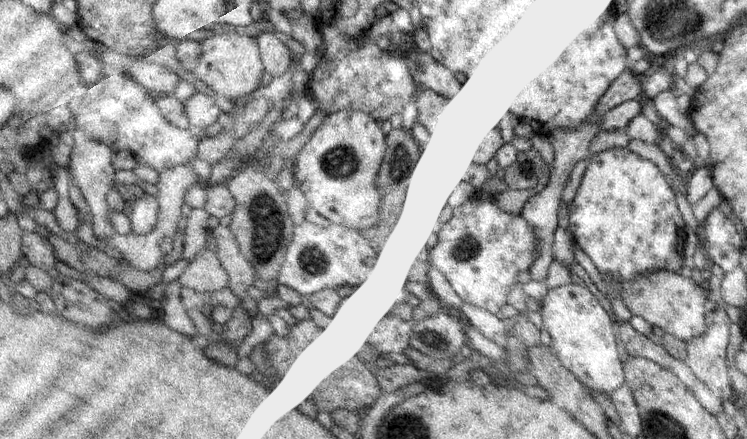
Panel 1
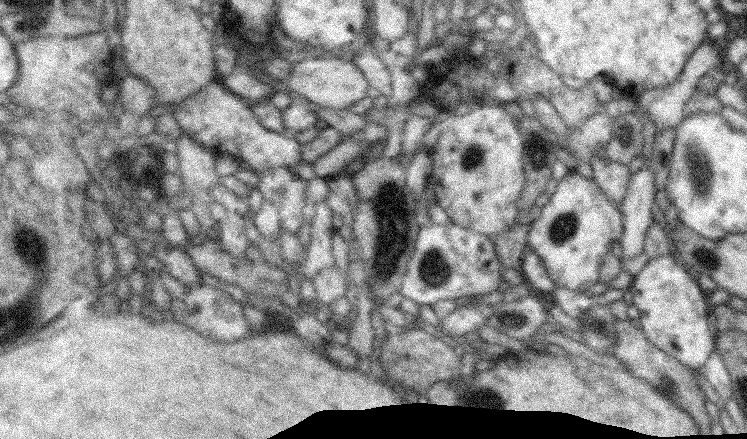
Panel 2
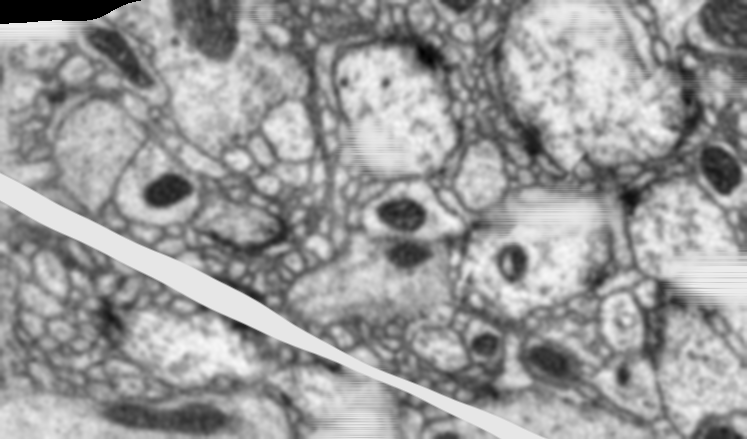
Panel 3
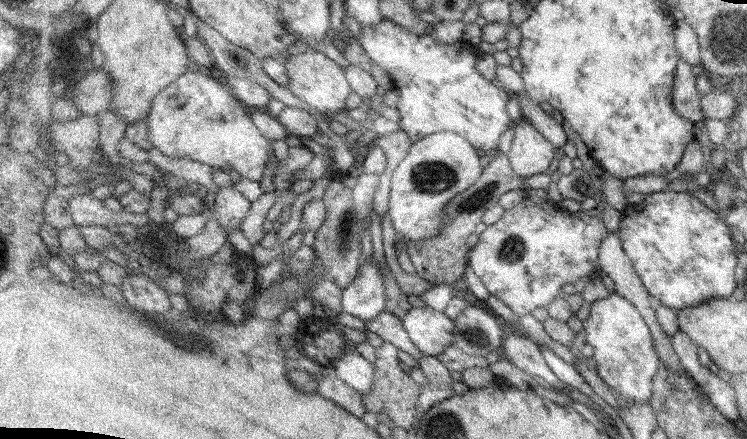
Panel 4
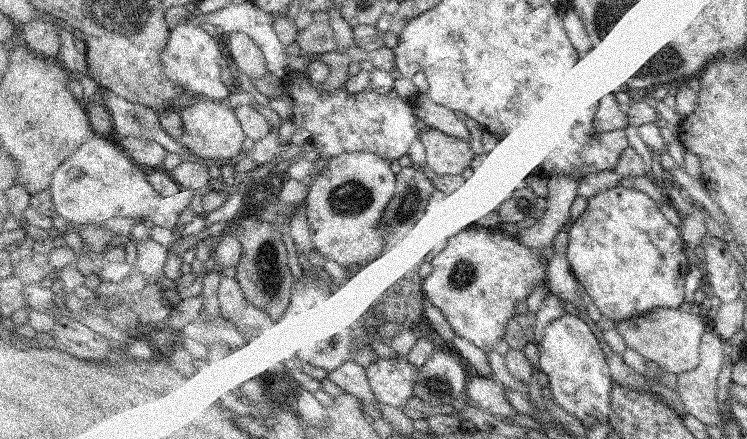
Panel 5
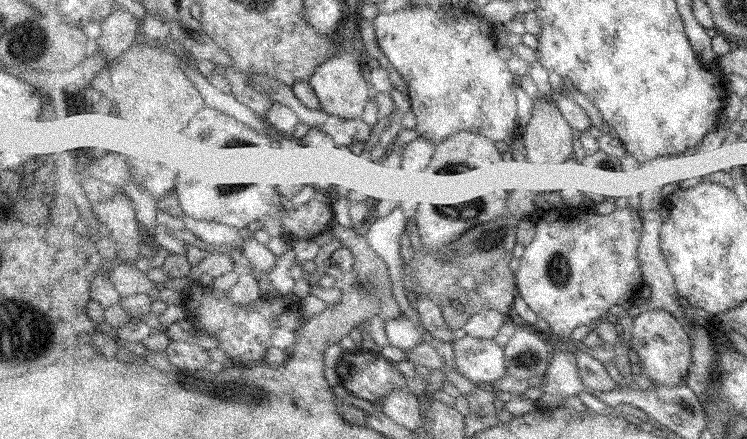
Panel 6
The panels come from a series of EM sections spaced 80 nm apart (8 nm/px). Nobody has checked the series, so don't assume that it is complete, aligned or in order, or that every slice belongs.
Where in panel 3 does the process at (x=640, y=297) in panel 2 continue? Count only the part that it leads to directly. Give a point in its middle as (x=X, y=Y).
(x=624, y=326)

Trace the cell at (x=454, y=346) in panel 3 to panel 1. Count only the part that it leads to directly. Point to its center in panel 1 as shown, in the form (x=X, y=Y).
(x=391, y=335)

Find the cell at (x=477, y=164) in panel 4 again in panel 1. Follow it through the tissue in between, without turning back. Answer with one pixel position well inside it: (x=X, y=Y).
(x=339, y=173)

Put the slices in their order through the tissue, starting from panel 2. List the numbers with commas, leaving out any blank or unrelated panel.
2, 1, 5, 4, 6, 3

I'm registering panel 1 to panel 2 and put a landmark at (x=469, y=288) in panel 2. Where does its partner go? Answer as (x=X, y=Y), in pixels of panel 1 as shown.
(x=355, y=279)

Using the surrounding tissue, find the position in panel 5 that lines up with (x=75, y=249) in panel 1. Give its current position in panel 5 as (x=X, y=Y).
(x=80, y=298)

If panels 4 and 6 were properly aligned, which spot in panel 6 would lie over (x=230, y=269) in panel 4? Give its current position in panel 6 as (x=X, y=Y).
(x=266, y=318)

